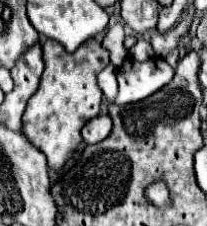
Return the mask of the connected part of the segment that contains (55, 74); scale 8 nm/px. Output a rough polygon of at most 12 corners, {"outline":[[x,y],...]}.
{"outline":[[46,39],[22,133],[60,169],[100,111],[110,51]]}

